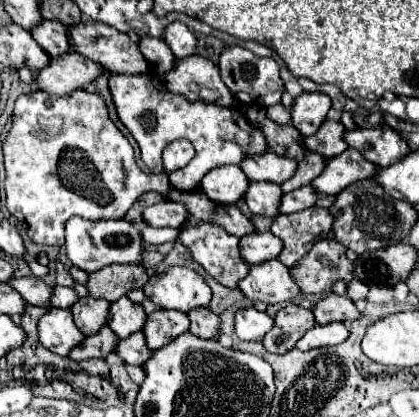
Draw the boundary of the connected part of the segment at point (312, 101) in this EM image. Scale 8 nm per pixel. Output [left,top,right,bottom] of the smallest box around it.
[290,92,332,136]

